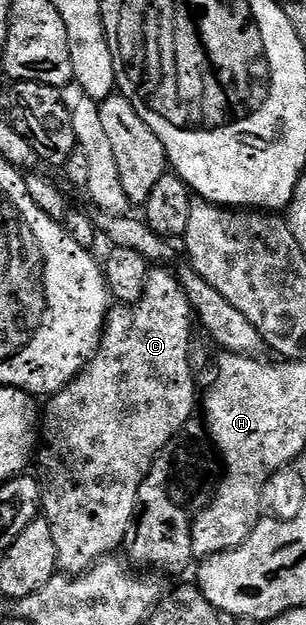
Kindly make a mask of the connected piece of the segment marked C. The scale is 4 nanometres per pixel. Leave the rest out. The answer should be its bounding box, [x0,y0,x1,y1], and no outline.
[36,266,196,574]

